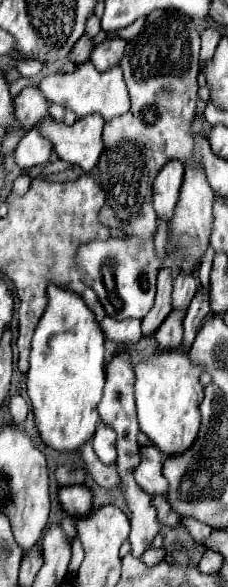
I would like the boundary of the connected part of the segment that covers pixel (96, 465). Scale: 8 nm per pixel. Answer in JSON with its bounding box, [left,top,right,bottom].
[81,441,119,487]

